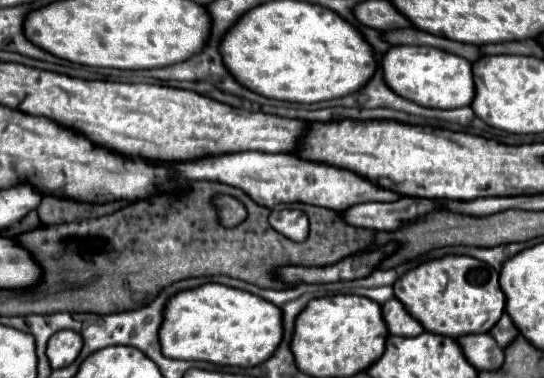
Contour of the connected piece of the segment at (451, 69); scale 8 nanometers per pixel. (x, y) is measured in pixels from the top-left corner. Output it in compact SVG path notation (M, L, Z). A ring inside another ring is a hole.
M390 46L382 56L382 78L398 96L426 108L470 106L474 94L470 62L462 56L428 46Z

